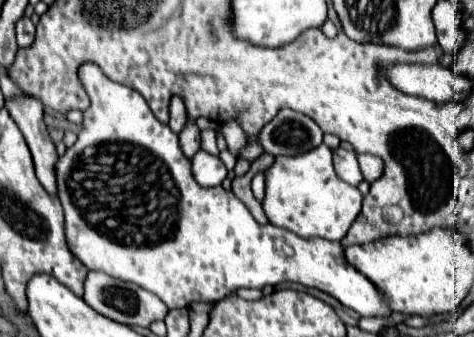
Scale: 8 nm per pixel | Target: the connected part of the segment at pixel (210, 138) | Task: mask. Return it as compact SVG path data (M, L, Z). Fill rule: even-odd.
M204 130L202 132L202 150L218 156L218 148L216 148L216 130Z

